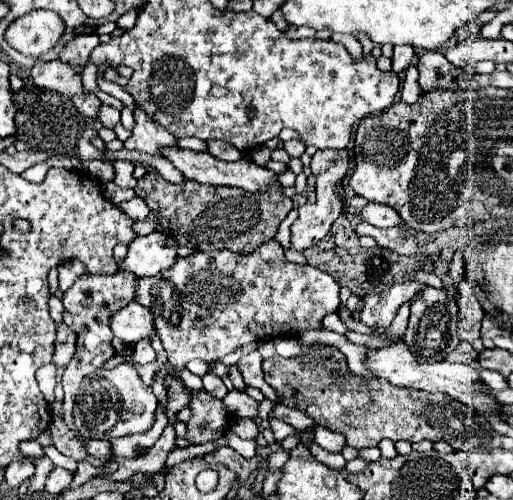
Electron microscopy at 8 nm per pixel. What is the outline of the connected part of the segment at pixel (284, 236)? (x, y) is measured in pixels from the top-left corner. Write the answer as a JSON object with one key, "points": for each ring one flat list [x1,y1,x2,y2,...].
{"points":[[292,209,287,215,287,217,281,222,279,229,274,237,274,239,277,242,279,242,285,249,290,248,290,227,293,224,293,222,297,219,297,217,298,211,296,209]]}

